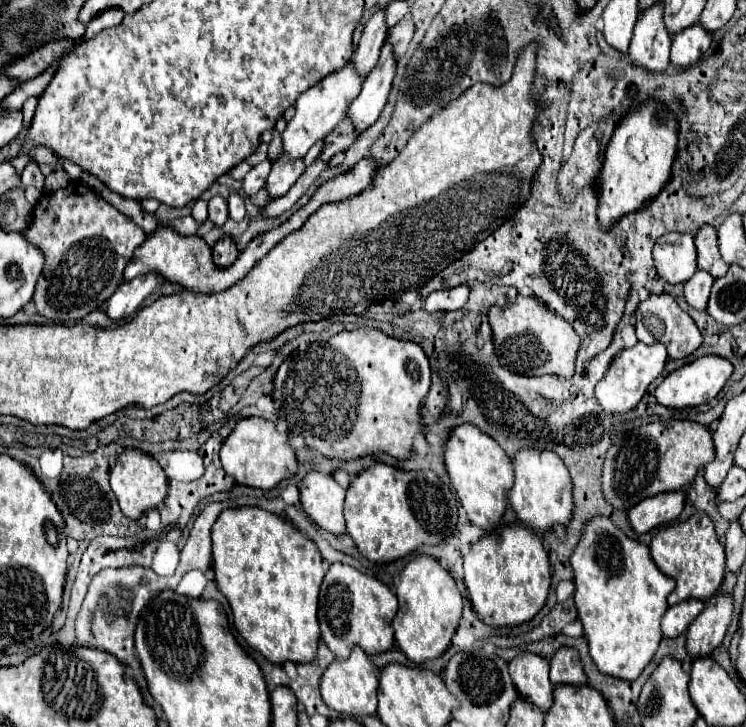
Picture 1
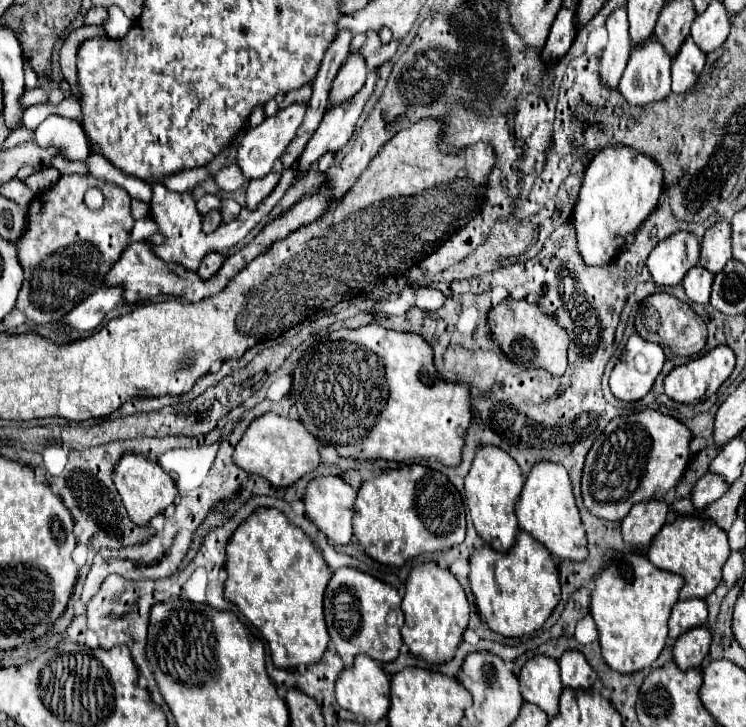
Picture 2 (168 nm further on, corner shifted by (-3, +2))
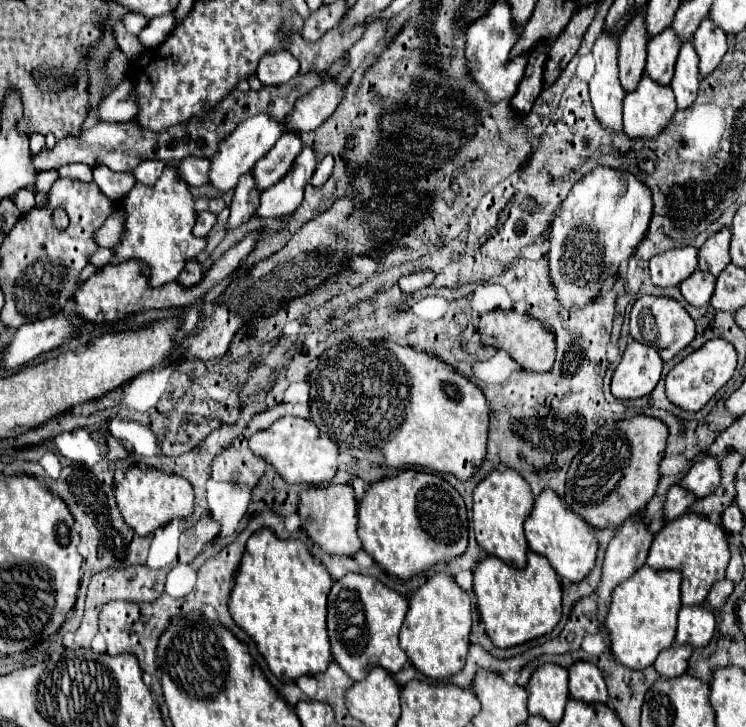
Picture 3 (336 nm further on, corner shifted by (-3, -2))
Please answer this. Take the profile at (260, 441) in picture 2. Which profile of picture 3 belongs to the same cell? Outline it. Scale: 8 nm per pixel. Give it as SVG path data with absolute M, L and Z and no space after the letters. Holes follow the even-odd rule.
M284 416L276 420L270 428L256 432L250 436L248 446L256 456L266 460L282 480L288 484L322 484L330 482L338 470L338 448L332 444L328 436L322 436L320 430L312 424L312 420Z

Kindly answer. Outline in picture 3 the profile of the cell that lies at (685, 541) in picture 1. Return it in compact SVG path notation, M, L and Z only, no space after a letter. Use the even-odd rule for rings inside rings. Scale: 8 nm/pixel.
M686 512L676 520L670 520L656 536L652 542L652 548L648 552L648 560L646 564L650 568L656 570L680 570L684 580L682 580L682 604L686 606L694 606L694 604L702 604L710 592L710 588L714 586L714 582L722 580L726 576L726 568L730 562L730 550L728 550L728 538L722 526L712 524L706 516L694 514L694 512Z

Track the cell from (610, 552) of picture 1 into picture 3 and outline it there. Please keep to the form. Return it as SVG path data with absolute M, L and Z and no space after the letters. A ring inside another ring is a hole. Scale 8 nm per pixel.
M642 566L626 584L620 584L612 592L604 626L610 634L610 650L620 664L632 670L644 670L654 664L658 652L672 646L676 636L676 614L682 606L680 582L682 574L678 570L656 572L650 566Z

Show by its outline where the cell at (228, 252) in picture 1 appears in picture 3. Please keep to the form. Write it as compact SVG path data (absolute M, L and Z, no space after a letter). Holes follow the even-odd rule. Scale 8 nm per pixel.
M188 260L186 268L180 272L178 282L182 282L184 286L192 286L198 284L204 278L204 266L198 260Z

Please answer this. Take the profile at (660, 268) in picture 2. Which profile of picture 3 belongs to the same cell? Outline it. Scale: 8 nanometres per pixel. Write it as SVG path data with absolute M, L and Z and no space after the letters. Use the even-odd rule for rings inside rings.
M694 246L674 248L650 258L650 276L654 286L678 286L698 266L698 250Z

